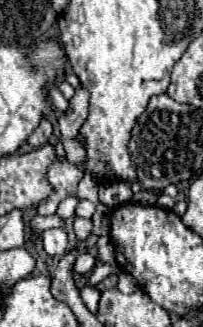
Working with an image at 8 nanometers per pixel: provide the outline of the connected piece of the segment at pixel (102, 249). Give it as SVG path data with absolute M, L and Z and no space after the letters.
M100 237L96 247L98 247L98 259L102 259L106 263L114 261L114 245L112 245L110 237Z

